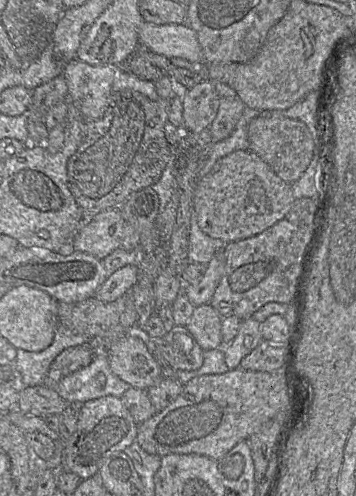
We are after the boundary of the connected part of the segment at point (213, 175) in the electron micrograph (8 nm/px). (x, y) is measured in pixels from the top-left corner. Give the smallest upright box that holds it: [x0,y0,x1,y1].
[194,150,294,244]

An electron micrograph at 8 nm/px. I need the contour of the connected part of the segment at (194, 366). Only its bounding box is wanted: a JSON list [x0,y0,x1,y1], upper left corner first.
[148,326,204,371]

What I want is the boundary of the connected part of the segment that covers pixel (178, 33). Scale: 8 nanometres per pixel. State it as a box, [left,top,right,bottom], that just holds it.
[139,21,204,64]

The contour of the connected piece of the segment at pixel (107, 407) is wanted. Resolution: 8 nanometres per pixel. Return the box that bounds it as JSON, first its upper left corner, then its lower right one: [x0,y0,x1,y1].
[61,396,138,480]

